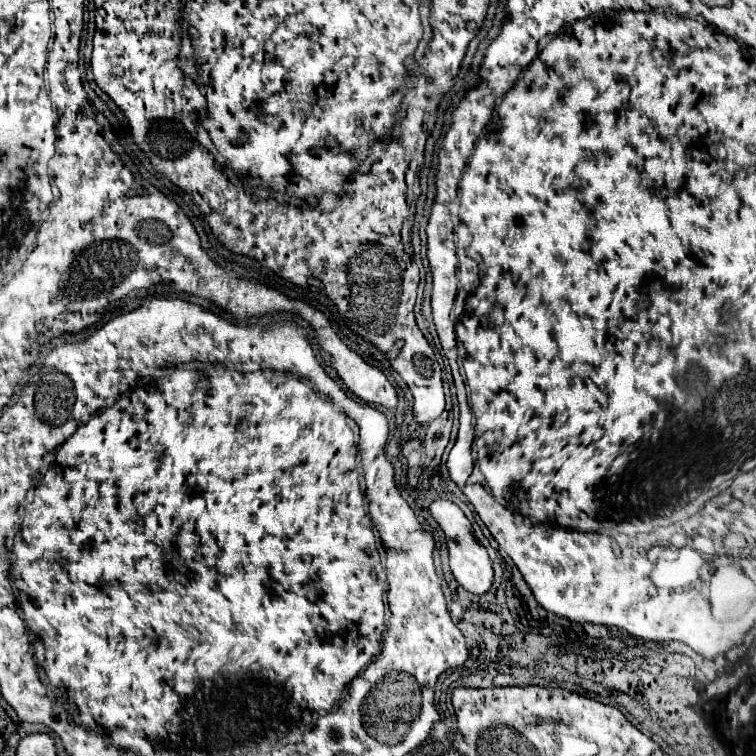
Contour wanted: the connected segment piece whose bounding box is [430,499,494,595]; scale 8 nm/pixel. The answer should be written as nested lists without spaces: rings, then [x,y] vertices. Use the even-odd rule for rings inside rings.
[[[438,499],[430,505],[430,515],[438,521],[438,525],[444,529],[446,533],[446,541],[448,541],[448,551],[450,551],[450,569],[456,577],[456,581],[470,593],[476,593],[476,595],[484,595],[492,583],[494,583],[494,569],[492,569],[492,563],[490,563],[490,557],[484,549],[484,545],[480,545],[474,535],[472,535],[472,525],[470,521],[466,519],[466,515],[462,513],[462,509],[452,503],[452,501],[446,501],[446,499]]]

